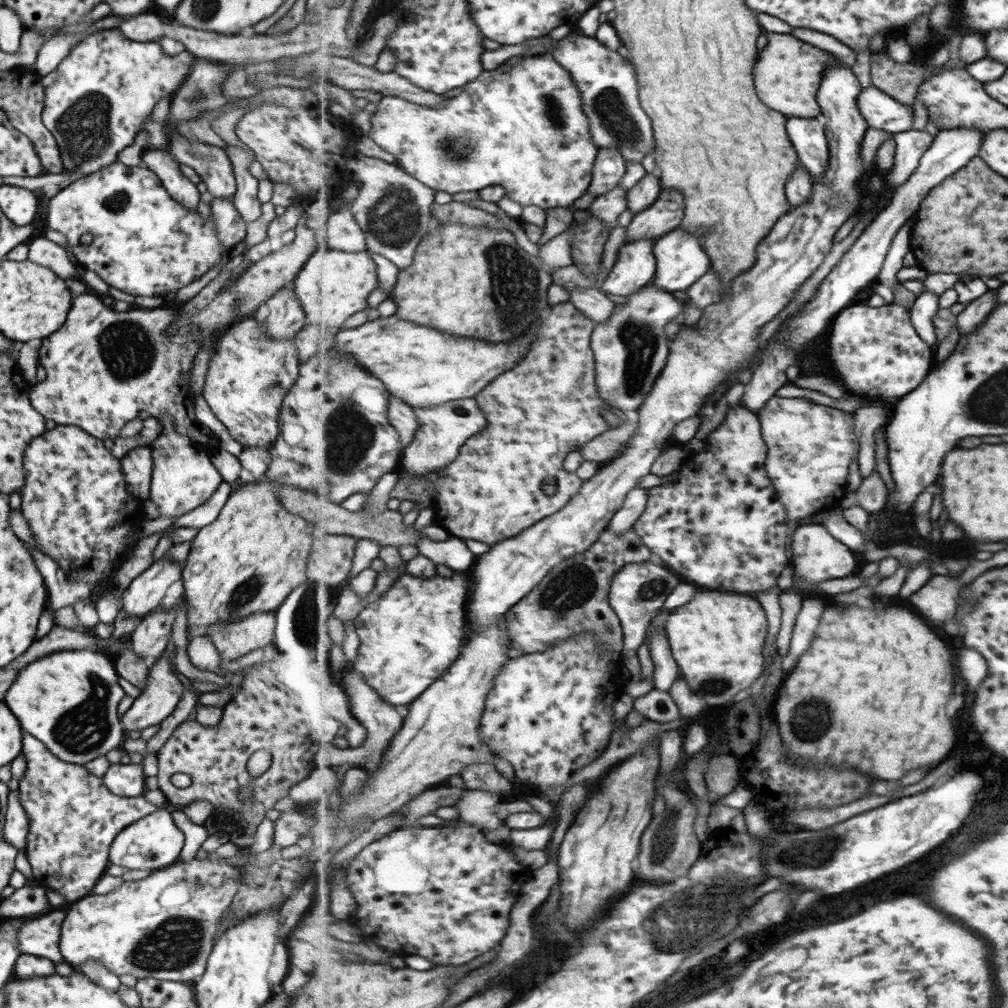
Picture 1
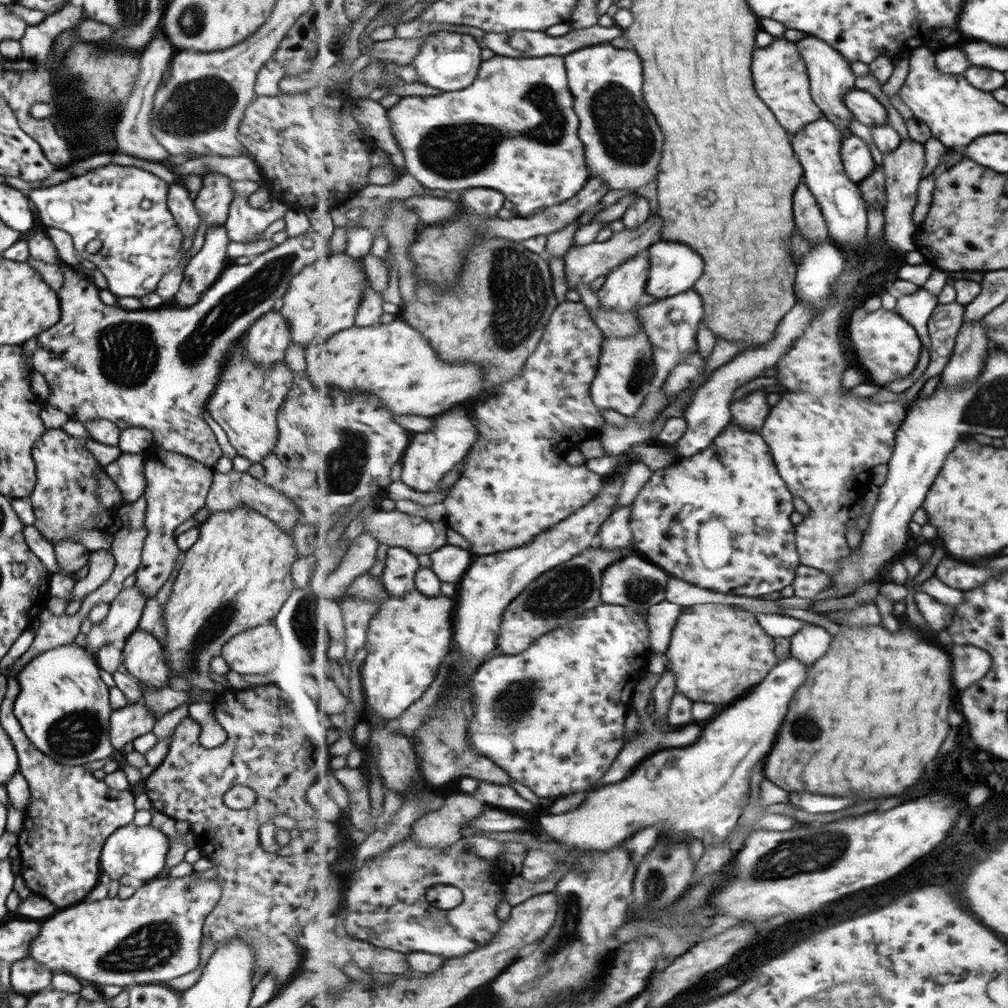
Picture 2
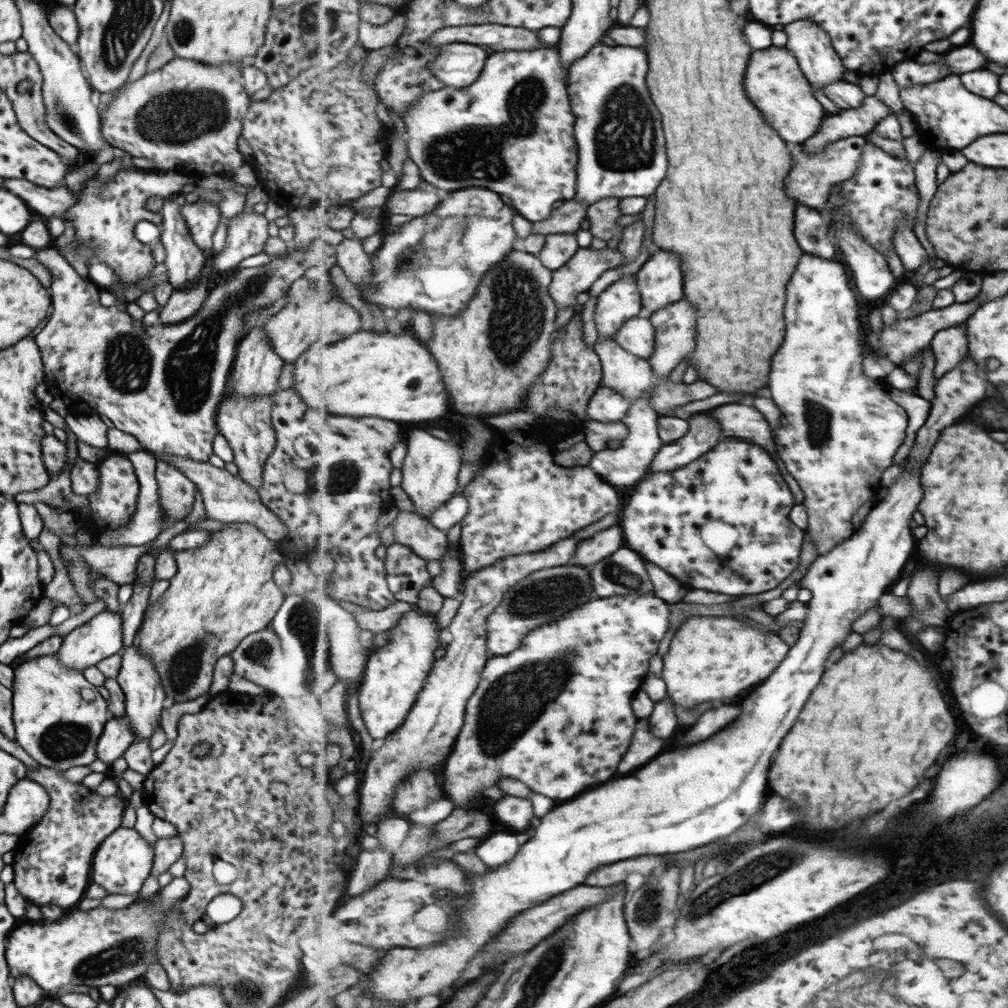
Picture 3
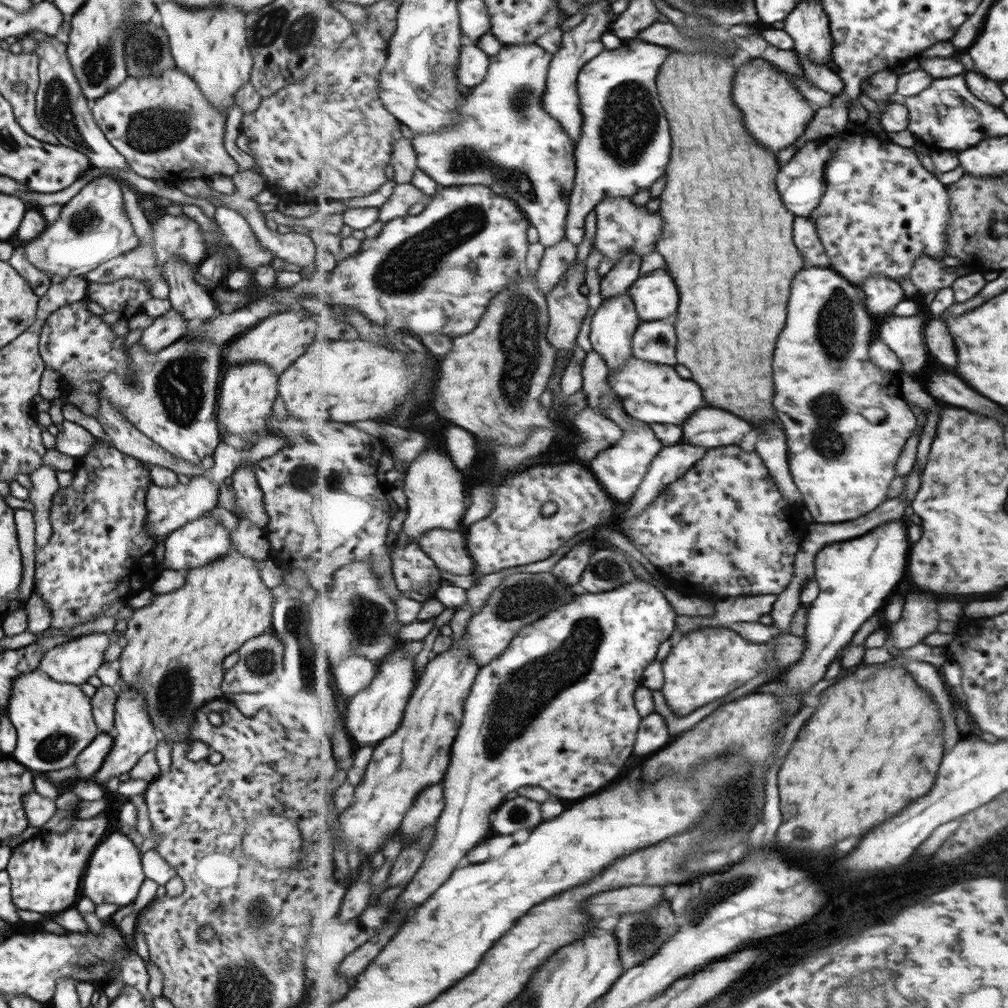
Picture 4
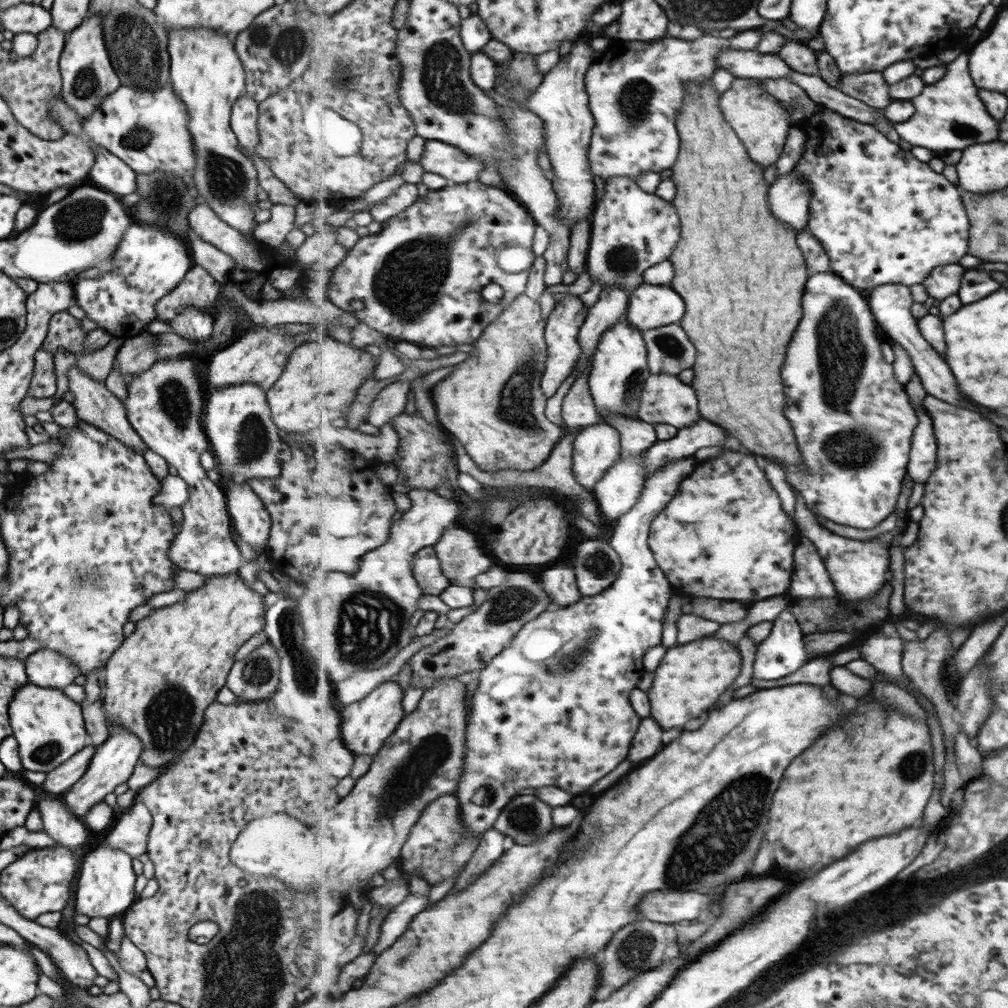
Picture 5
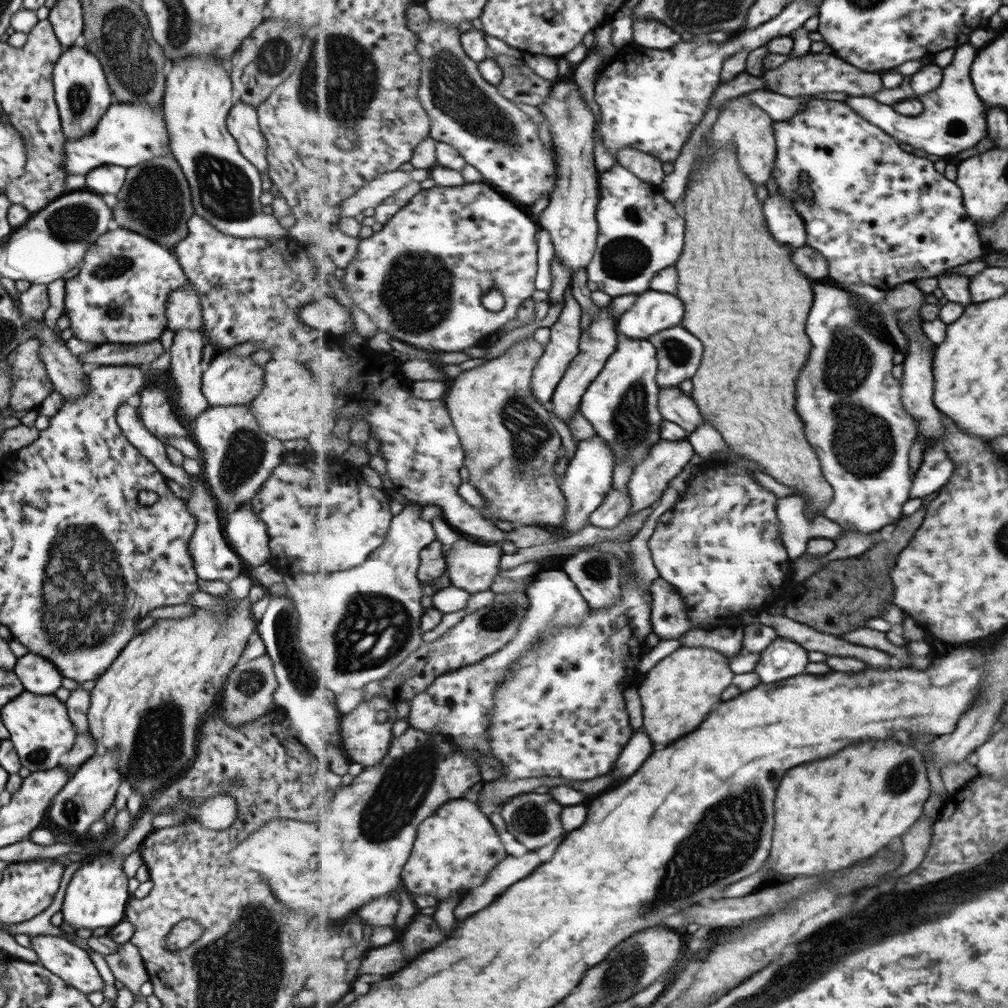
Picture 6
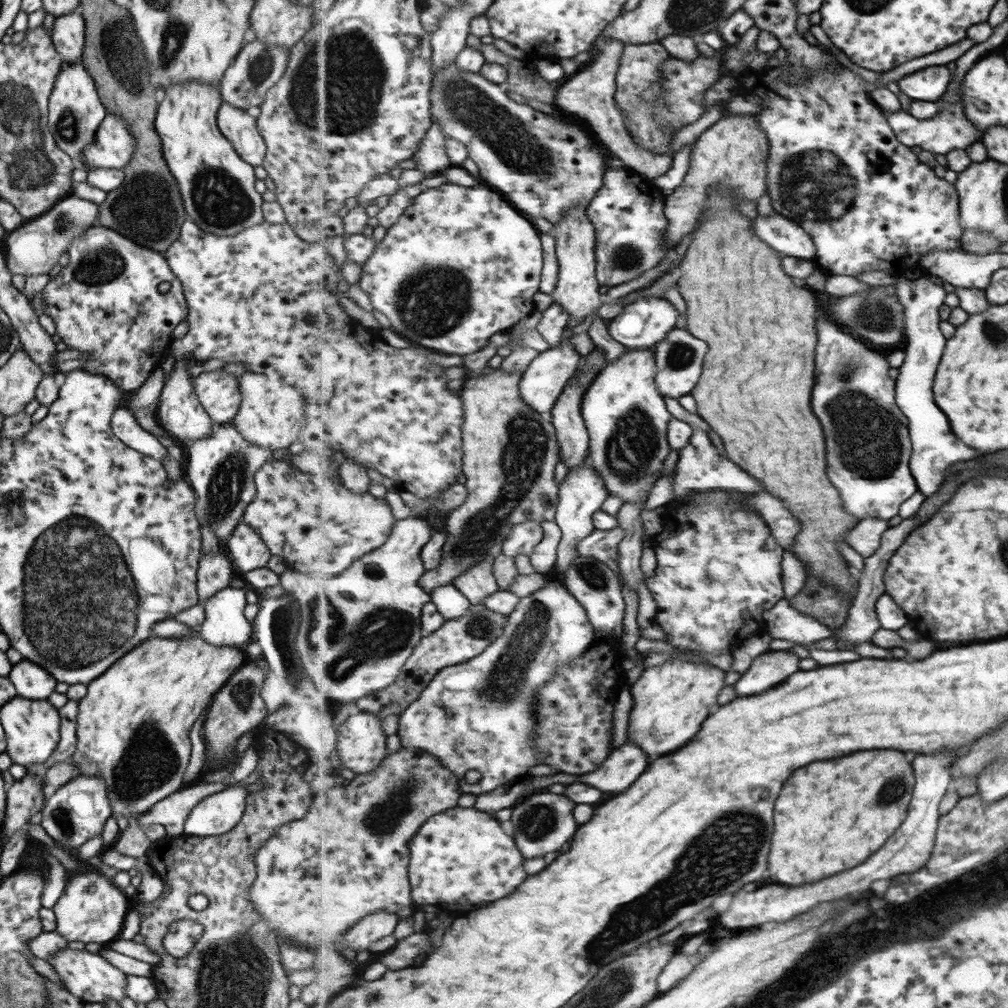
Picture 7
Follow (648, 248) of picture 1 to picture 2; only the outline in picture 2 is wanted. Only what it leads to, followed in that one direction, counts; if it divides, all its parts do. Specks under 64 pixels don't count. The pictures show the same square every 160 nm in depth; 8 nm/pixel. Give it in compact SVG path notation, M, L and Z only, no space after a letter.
M647 251L616 266L598 290L599 302L605 309L635 312L635 304L647 292L650 270L652 262Z

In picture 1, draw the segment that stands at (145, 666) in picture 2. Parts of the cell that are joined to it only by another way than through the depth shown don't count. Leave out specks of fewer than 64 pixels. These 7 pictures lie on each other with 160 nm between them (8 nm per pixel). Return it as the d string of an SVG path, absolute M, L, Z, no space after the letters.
M158 607L141 618L129 634L131 649L149 666L164 654L170 642L173 620L173 612L165 613Z

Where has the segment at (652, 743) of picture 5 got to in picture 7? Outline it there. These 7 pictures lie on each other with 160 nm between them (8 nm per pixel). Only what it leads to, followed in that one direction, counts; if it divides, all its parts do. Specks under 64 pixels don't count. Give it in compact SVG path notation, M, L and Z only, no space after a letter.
M636 742L615 748L617 752L605 762L605 768L581 776L581 782L587 782L603 792L625 792L649 766L649 756Z

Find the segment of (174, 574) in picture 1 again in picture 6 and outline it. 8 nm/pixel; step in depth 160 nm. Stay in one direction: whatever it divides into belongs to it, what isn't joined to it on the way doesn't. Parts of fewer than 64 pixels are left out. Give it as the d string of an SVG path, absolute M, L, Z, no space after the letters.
M25 653L17 657L12 670L17 680L27 692L38 695L53 695L61 686L62 676L50 660L35 653Z

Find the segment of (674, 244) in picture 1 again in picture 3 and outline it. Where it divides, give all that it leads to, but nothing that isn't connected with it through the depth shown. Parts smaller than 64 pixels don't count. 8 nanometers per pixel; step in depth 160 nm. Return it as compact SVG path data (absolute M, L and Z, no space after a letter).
M660 248L635 276L646 315L679 302L685 296L681 256L675 252Z

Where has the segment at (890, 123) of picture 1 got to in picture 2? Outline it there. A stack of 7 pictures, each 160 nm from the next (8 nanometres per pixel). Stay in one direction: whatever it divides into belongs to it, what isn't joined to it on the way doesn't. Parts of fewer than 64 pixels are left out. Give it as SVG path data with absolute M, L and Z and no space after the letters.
M853 89L847 93L846 105L853 111L856 120L868 128L875 128L887 124L889 112L873 94Z

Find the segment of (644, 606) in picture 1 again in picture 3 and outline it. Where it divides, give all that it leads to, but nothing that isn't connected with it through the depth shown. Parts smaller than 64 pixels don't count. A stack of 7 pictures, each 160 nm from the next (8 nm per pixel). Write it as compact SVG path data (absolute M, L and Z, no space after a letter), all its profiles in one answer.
M628 546L591 566L598 599L625 594L653 594L656 586L645 568L646 560Z

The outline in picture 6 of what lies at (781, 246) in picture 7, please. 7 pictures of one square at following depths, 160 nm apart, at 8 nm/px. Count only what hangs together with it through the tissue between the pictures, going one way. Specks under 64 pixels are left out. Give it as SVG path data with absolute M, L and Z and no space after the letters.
M777 192L767 198L765 216L769 216L769 228L773 228L773 236L777 236L777 240L793 246L793 250L807 245L807 222L794 202L787 200L783 194Z

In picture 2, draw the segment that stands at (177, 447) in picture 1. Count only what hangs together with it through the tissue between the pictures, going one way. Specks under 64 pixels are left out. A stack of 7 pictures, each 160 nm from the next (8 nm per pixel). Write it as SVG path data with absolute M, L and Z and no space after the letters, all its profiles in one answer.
M151 444L143 451L145 510L144 526L147 537L141 548L139 567L135 570L135 583L139 592L145 598L155 597L161 586L173 571L175 559L181 557L177 549L173 531L181 522L189 519L199 507L204 506L204 500L212 483L213 467L205 466L187 455L166 451L157 444Z

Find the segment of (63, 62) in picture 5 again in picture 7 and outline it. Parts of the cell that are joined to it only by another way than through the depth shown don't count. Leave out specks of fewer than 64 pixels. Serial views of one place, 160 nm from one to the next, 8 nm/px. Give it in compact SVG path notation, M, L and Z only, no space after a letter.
M63 64L62 66L48 97L47 130L55 144L71 157L75 168L91 169L84 166L81 151L84 146L93 142L95 132L106 116L107 110L99 102L93 80L89 78L82 64Z

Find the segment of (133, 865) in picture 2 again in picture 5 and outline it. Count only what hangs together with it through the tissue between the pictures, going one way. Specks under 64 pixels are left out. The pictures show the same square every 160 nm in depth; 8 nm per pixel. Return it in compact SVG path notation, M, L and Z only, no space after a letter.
M103 842L92 851L84 853L73 896L75 914L84 914L89 918L102 916L106 919L123 914L137 899L133 889L136 875L131 869L131 859L120 848L110 847Z

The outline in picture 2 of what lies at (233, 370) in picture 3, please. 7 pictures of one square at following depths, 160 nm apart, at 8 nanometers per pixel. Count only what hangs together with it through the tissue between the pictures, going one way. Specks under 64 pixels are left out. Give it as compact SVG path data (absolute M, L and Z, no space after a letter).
M277 308L264 312L258 316L250 325L242 339L243 348L249 355L249 358L256 365L270 365L277 361L284 360L285 349L289 346L290 326L286 323L284 316Z

